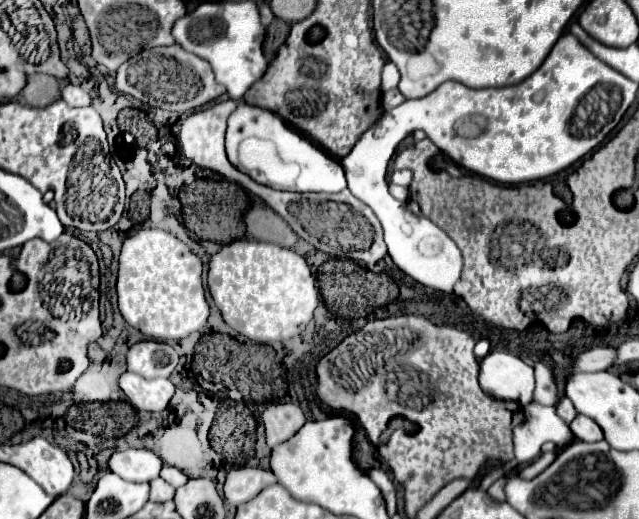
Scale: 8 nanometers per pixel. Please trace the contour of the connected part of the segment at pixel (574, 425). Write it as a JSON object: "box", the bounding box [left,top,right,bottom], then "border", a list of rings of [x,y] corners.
{"box":[571,416,603,442],"border":[[[577,416],[573,422],[571,422],[571,430],[575,432],[575,438],[581,440],[581,442],[599,442],[603,440],[603,430],[587,416]]]}

